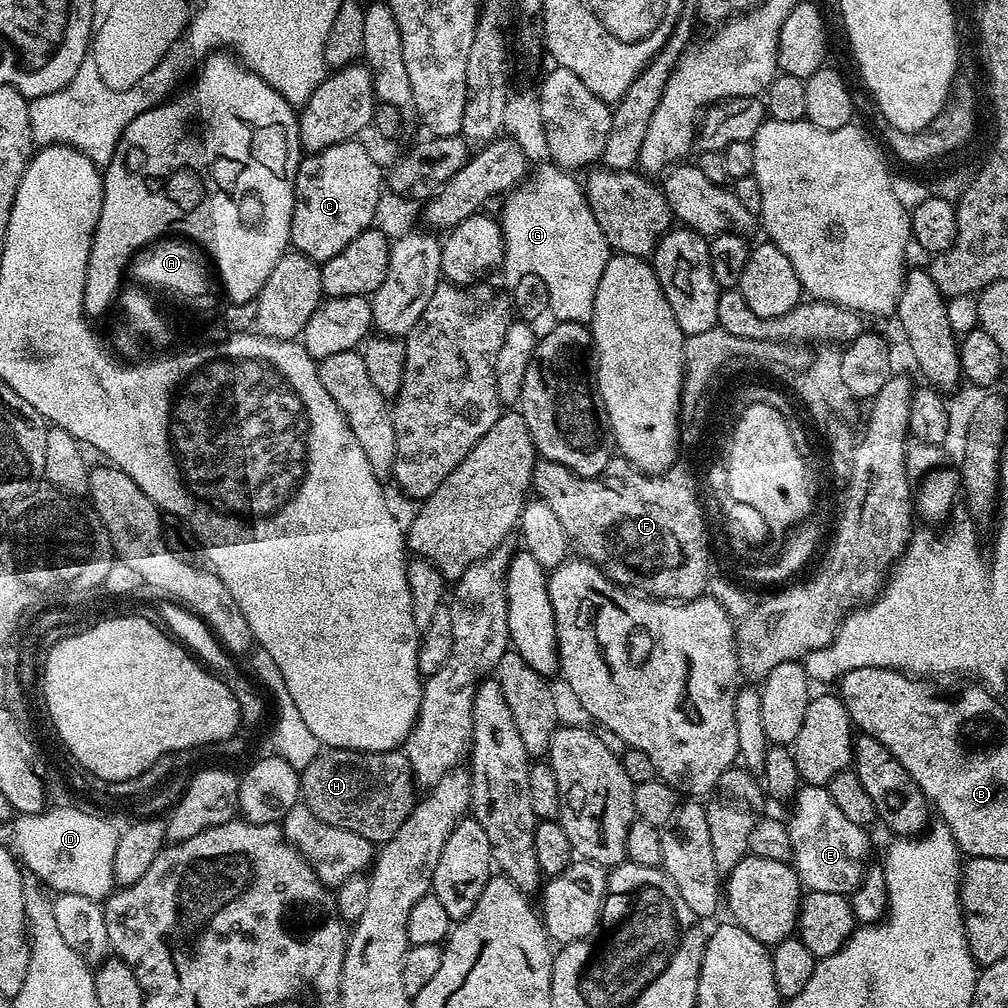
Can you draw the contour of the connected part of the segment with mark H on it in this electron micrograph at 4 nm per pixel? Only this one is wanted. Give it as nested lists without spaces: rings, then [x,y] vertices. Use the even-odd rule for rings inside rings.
[[[325,747],[300,772],[300,798],[304,805],[322,822],[330,826],[338,826],[342,830],[350,830],[354,834],[362,834],[373,846],[379,846],[394,838],[412,813],[418,801],[418,785],[412,778],[412,767],[408,755],[403,750],[391,752],[360,752],[357,748]]]

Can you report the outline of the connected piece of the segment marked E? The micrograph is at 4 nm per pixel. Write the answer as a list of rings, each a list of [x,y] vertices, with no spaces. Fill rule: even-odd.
[[[809,784],[801,787],[791,801],[792,817],[786,820],[792,847],[790,863],[796,869],[796,876],[808,892],[825,892],[848,896],[860,885],[865,870],[864,859],[868,856],[868,836],[863,827],[853,824],[835,806],[827,787]]]

